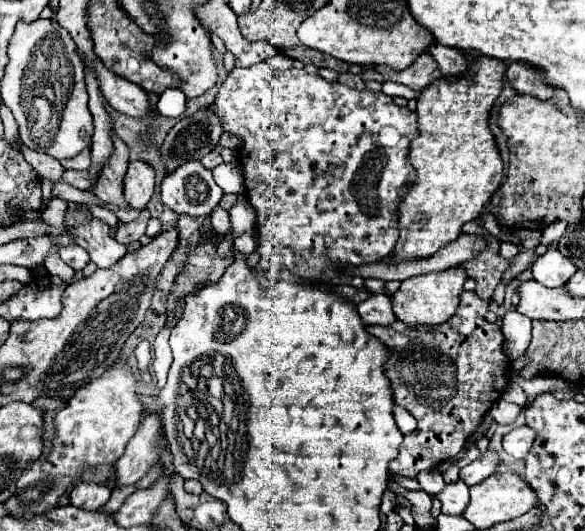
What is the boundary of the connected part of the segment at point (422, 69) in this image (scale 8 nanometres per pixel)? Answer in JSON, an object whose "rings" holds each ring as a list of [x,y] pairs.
{"rings":[[[428,52],[420,54],[420,58],[408,70],[396,72],[396,70],[388,70],[388,66],[376,66],[376,72],[384,80],[392,80],[392,82],[410,86],[416,92],[420,92],[424,86],[428,86],[428,82],[432,82],[432,78],[440,76],[440,70]]]}

